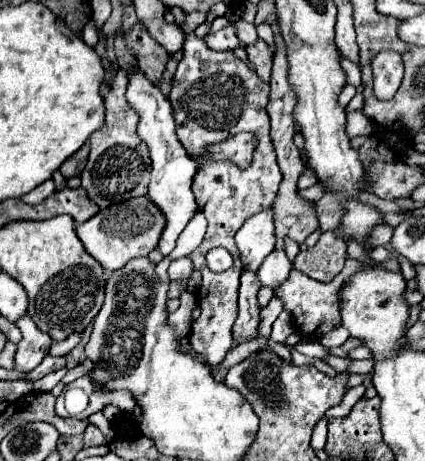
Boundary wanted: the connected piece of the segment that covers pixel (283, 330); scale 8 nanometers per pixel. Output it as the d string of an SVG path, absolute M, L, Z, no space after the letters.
M287 311L280 313L276 321L273 323L271 339L277 343L286 344L286 338L295 330L293 318Z

